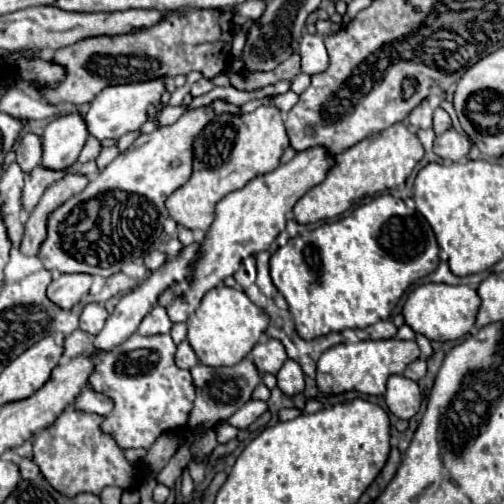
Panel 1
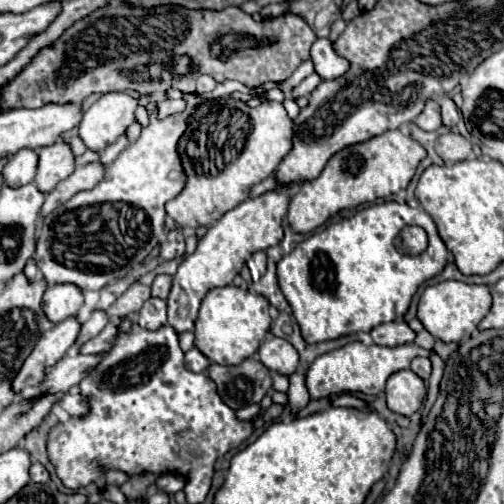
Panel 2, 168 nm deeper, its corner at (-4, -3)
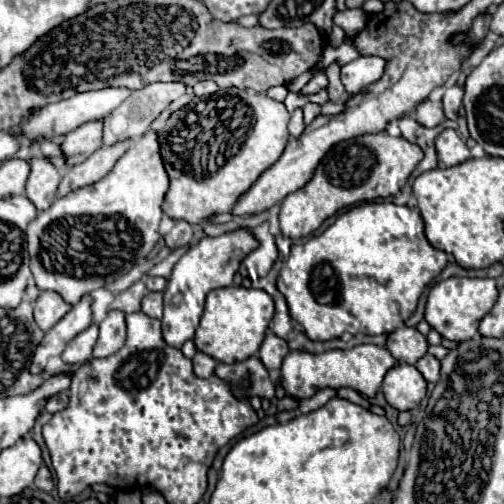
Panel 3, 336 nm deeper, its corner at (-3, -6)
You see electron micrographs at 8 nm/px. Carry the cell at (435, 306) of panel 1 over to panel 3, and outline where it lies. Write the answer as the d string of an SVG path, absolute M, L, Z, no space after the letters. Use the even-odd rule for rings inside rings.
M448 278L430 288L424 320L436 332L440 332L442 338L452 342L464 342L478 332L478 324L492 310L496 296L496 280L492 278Z

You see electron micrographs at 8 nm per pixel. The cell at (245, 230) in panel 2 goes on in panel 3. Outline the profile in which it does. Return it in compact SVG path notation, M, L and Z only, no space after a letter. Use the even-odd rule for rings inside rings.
M238 228L234 232L210 238L204 236L196 246L192 246L174 266L172 276L168 280L168 288L164 292L164 318L162 318L162 334L164 340L180 348L186 340L194 338L194 330L200 322L202 310L204 310L204 300L206 294L212 288L222 288L222 286L232 286L232 278L238 272L240 262L248 252L256 248L256 236L252 236L250 228Z

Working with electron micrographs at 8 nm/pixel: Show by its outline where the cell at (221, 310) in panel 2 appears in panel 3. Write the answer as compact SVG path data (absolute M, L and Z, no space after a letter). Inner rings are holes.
M242 286L216 288L206 296L206 306L200 324L196 328L194 344L200 352L224 364L246 360L248 356L254 356L258 352L272 316L274 316L274 302L264 290Z

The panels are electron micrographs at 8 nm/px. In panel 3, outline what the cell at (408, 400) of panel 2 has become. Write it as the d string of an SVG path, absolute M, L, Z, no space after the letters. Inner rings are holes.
M396 364L388 370L382 382L382 392L392 408L414 410L426 396L426 380L414 366Z

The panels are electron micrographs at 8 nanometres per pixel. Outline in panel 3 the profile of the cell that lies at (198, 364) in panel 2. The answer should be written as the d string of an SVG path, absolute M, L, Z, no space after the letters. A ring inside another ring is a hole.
M196 352L196 356L192 358L192 364L194 364L196 376L200 376L200 378L212 376L212 374L214 374L214 368L216 368L216 360L210 358L210 356L204 354L204 352Z

